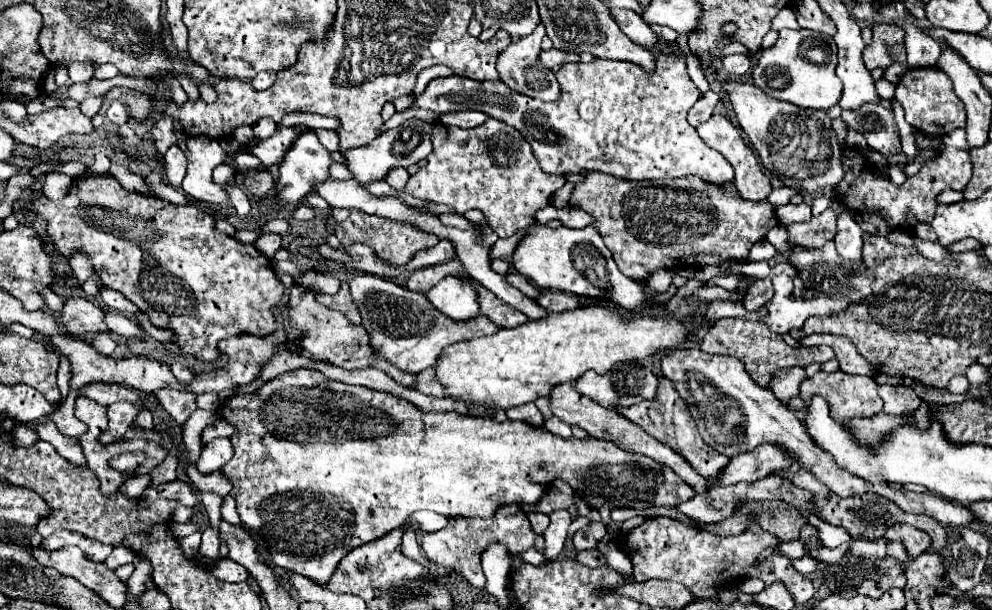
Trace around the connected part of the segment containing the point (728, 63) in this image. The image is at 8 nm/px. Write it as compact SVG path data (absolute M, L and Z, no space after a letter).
M735 53L735 55L723 57L723 65L725 65L725 71L727 71L731 77L743 77L743 75L749 71L751 61L749 61L749 57Z

